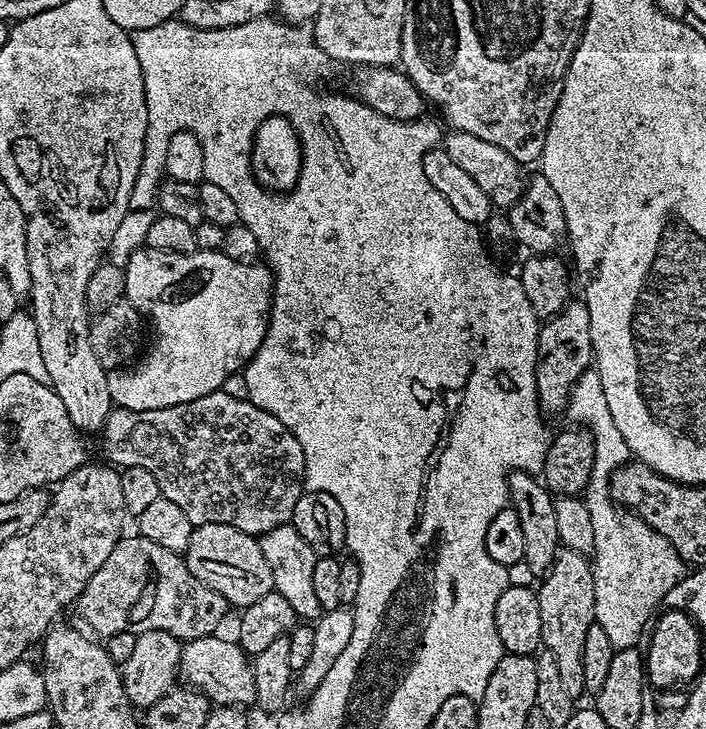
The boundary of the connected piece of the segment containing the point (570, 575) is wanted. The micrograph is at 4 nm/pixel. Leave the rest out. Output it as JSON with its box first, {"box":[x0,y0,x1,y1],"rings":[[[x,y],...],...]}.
{"box":[536,547,596,697],"rings":[[[561,547],[539,584],[536,597],[538,610],[542,614],[543,647],[552,652],[554,662],[558,664],[559,677],[562,678],[566,694],[579,697],[584,692],[582,645],[586,643],[586,630],[596,623],[594,574],[589,557],[578,554],[572,548]]]}

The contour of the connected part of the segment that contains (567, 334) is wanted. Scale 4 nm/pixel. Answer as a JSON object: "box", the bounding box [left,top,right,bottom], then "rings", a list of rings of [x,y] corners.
{"box":[536,299,593,413],"rings":[[[569,299],[562,311],[541,323],[540,334],[536,337],[536,402],[541,413],[563,413],[578,378],[582,378],[582,374],[589,371],[593,364],[590,310],[583,299]]]}

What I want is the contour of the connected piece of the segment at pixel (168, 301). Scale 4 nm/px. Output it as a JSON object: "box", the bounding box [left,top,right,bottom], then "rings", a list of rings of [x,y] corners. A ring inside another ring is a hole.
{"box":[108,246,274,412],"rings":[[[147,246],[140,247],[130,258],[124,270],[124,295],[129,302],[149,321],[152,319],[150,328],[156,331],[156,341],[148,352],[148,357],[141,362],[140,368],[125,366],[113,368],[108,374],[108,385],[110,386],[110,398],[116,408],[125,408],[141,412],[142,410],[162,410],[170,406],[178,406],[182,402],[194,402],[194,398],[202,398],[211,392],[221,391],[227,385],[231,376],[237,375],[244,365],[262,346],[262,338],[268,329],[268,309],[272,306],[272,285],[274,277],[271,267],[264,262],[245,262],[230,258],[222,250],[197,250],[194,252],[167,252],[166,250],[154,250]]]}

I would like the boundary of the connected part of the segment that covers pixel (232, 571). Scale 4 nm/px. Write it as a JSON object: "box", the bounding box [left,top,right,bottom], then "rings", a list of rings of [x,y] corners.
{"box":[186,524,273,610],"rings":[[[197,524],[193,527],[190,546],[186,553],[190,574],[198,582],[206,582],[210,590],[218,590],[229,605],[243,610],[249,608],[262,594],[273,592],[270,562],[262,554],[260,541],[229,524]]]}

